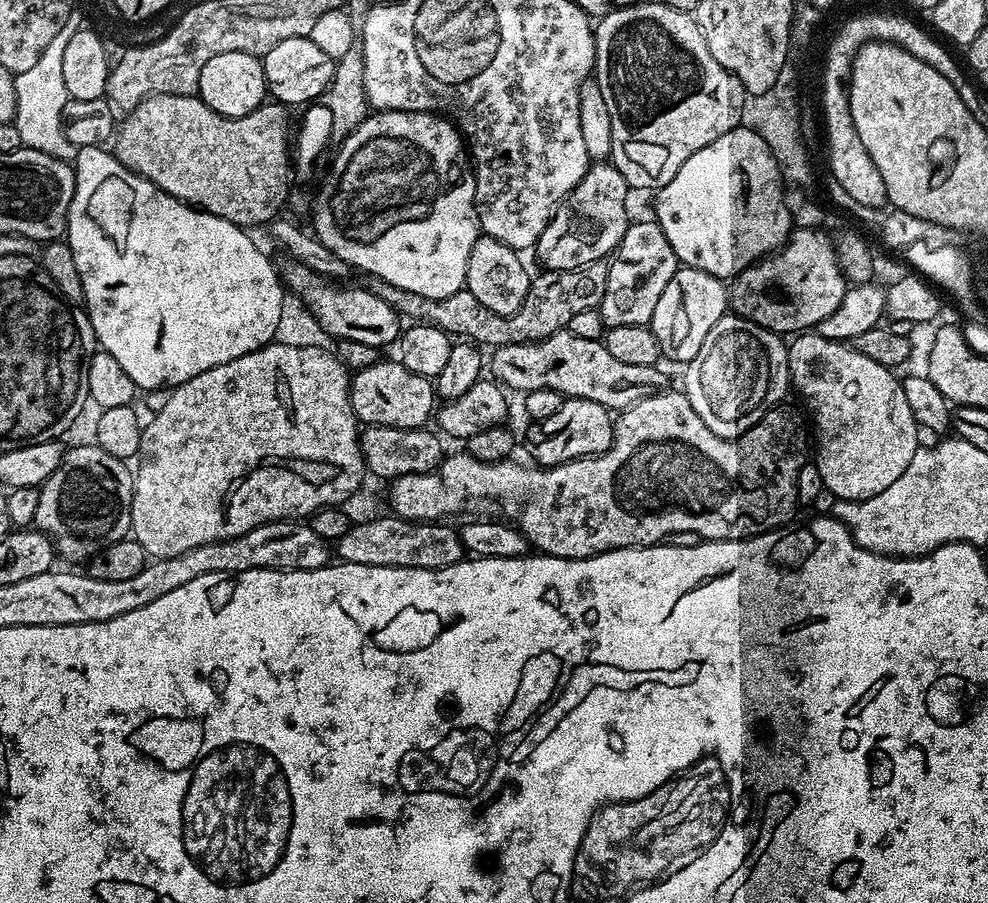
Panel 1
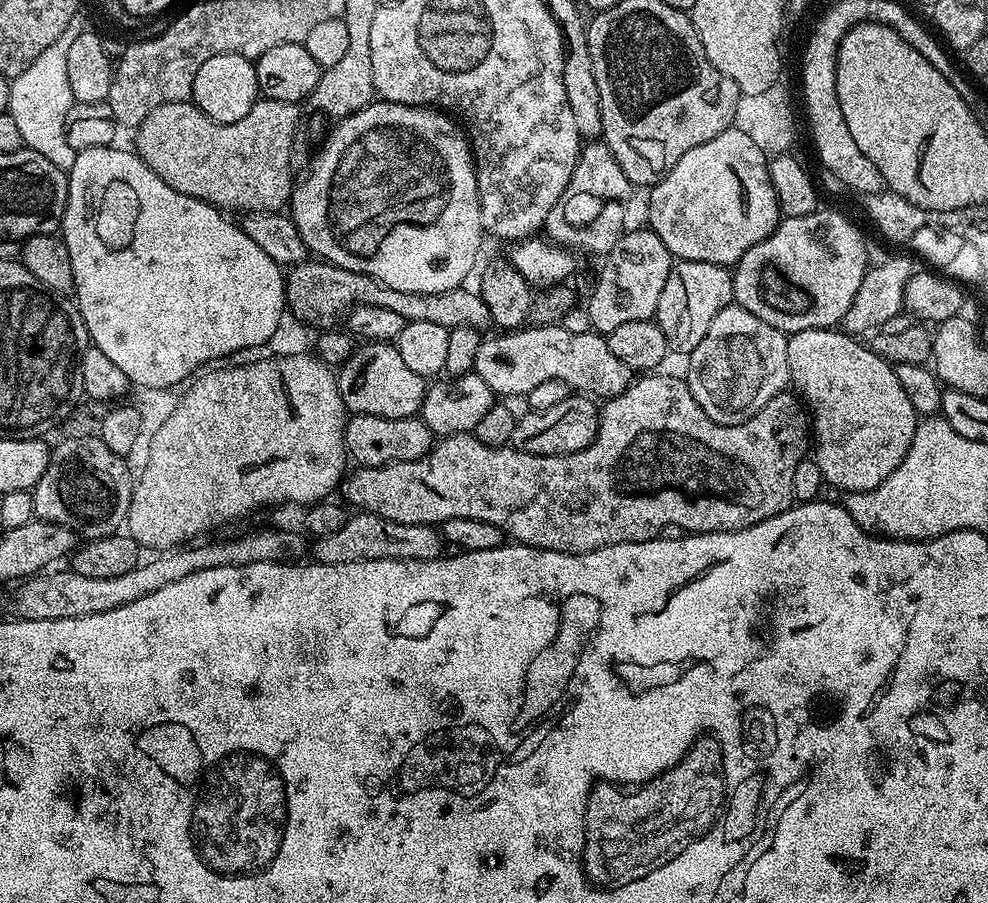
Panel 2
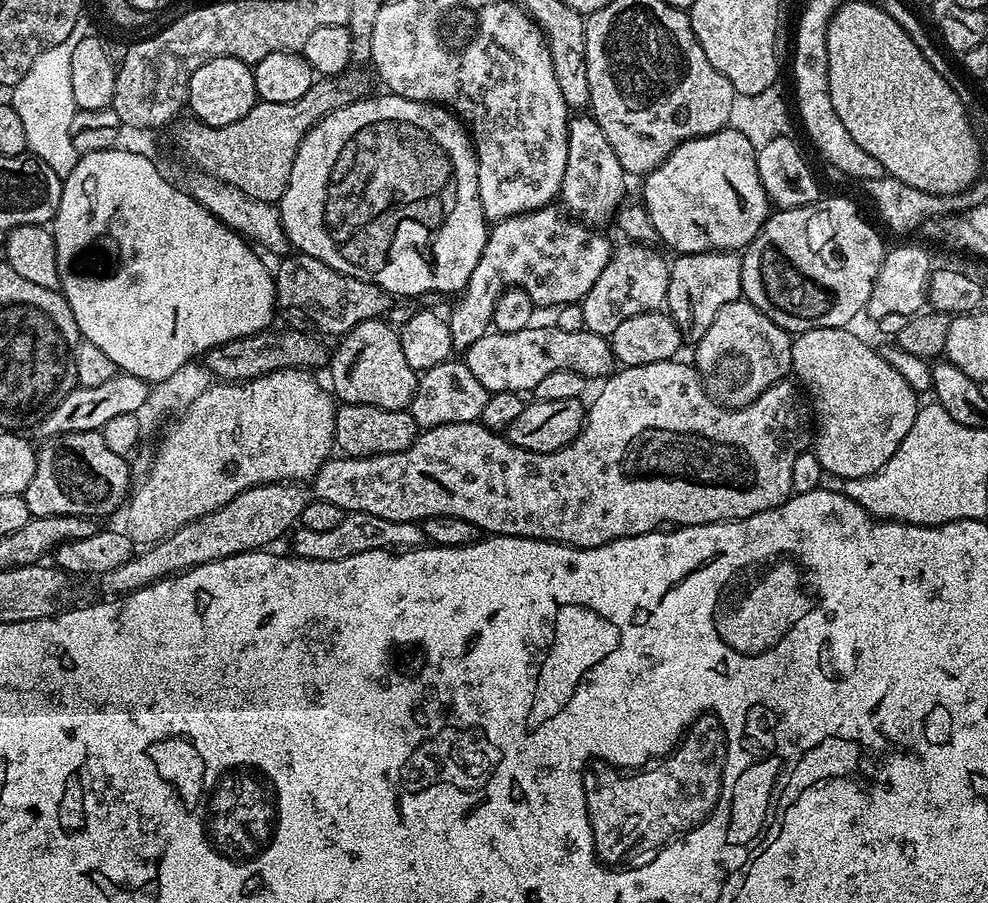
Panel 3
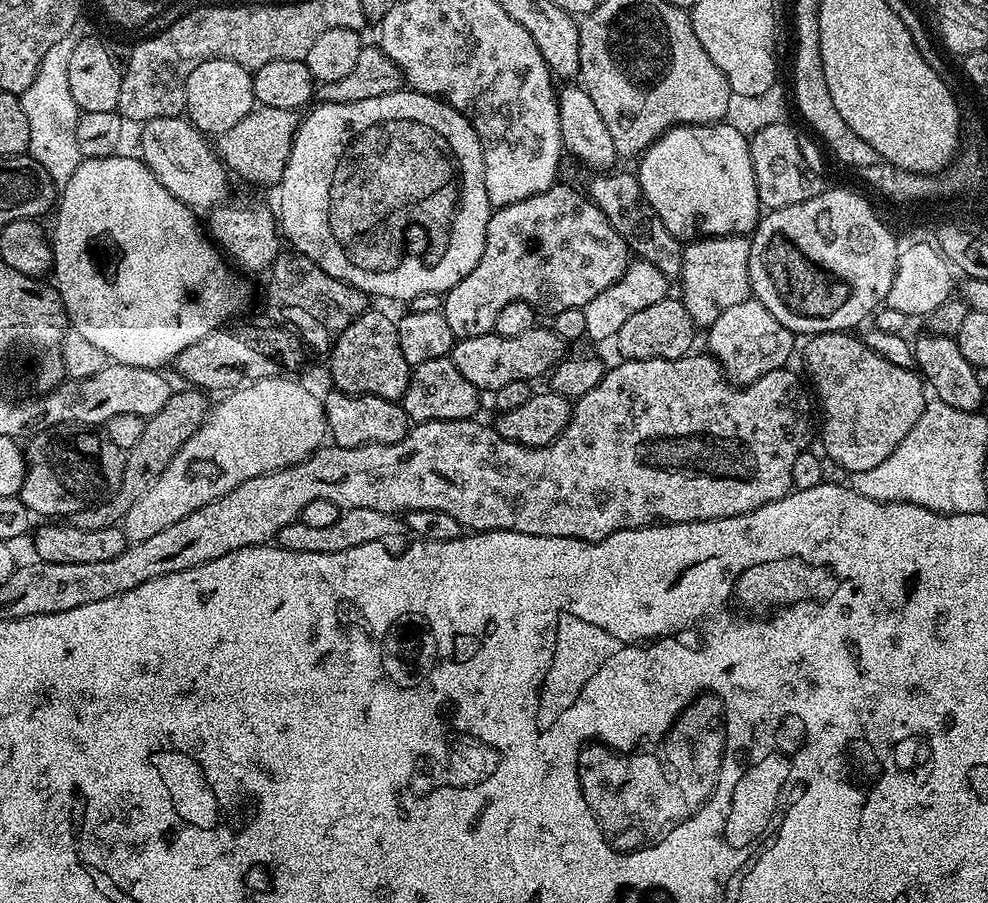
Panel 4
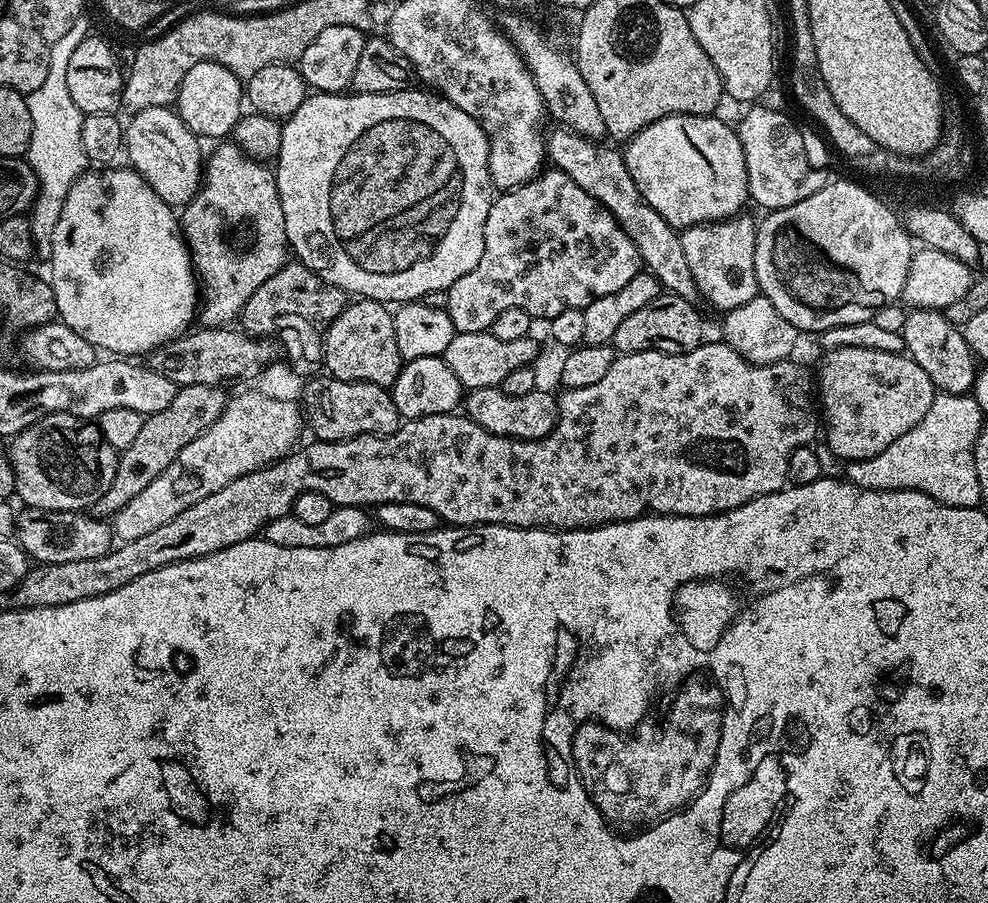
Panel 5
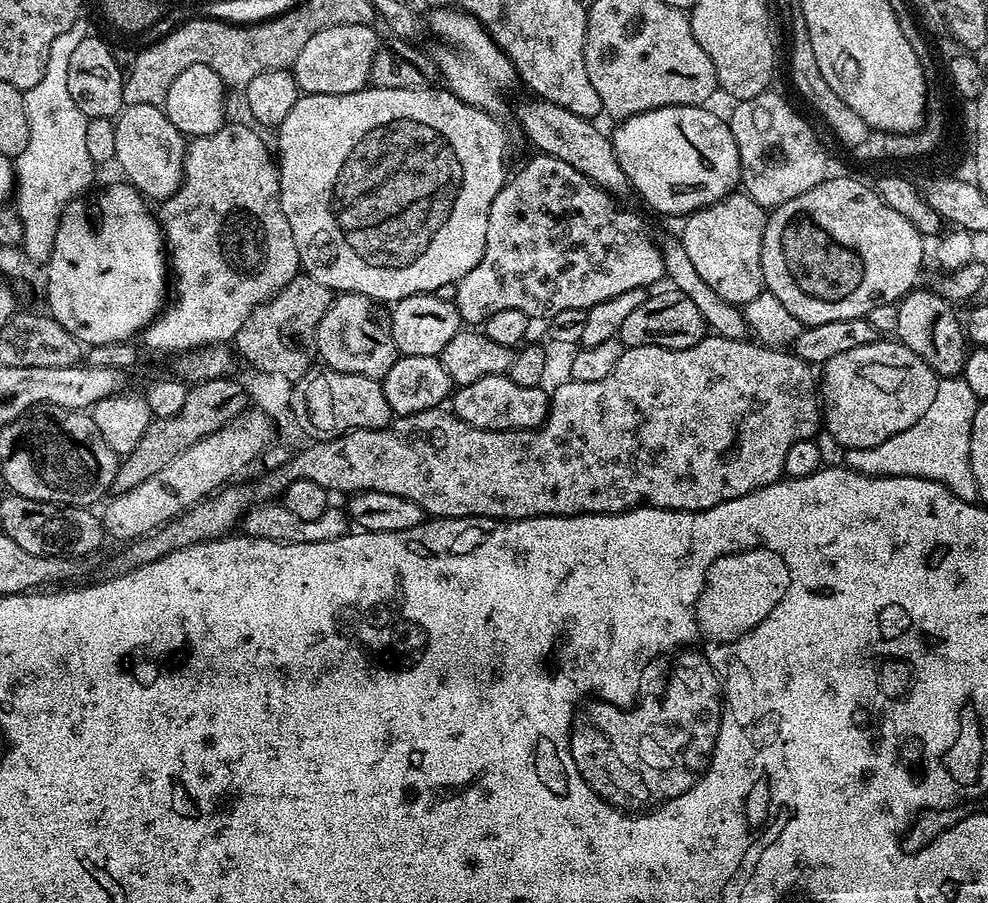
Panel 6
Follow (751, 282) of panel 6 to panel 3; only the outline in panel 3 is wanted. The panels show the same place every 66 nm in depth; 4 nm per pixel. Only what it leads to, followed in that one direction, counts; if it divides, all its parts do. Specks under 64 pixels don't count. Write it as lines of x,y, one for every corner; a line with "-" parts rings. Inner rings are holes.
685,252
671,261
670,286
666,311
680,327
681,337
695,342
710,330
710,322
723,304
741,299
741,257
735,252

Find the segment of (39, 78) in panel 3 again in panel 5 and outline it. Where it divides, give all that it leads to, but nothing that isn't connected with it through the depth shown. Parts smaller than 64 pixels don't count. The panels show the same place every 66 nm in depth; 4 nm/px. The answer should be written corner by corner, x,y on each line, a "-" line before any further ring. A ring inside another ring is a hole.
78,19
50,50
46,78
38,90
27,93
30,106
30,122
34,122
34,130
28,147
27,162
34,170
38,191
36,201
32,204
28,221
30,230
36,239
35,255
41,256
44,262
51,261
54,226
58,226
58,214
62,214
62,206
66,194
70,194
70,186
79,176
83,176
90,161
86,158
86,150
82,150
82,122
84,116
74,106
74,98
70,98
70,89
66,86
66,65
70,63
70,54
74,54
74,46
89,35
89,21

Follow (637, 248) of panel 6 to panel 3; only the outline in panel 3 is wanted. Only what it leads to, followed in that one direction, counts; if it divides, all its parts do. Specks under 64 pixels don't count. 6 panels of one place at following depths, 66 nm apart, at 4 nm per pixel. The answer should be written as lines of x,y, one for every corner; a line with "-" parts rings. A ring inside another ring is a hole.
539,208
497,220
491,225
482,258
478,258
474,274
470,274
468,285
459,293
457,300
460,301
446,316
450,342
457,353
467,352
474,342
478,342
478,338
490,331
494,306
505,288
526,290
537,306
561,306
581,303
590,286
598,282
610,262
614,244
600,233
603,231
590,230
589,225
557,208

